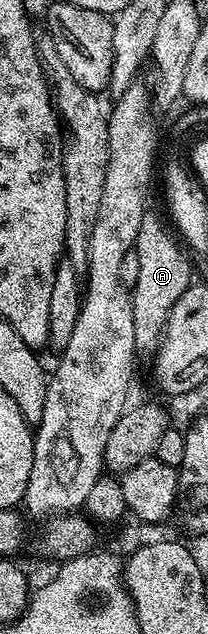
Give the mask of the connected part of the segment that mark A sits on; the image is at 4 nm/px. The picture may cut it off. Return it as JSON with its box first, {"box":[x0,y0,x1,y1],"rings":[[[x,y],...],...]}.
{"box":[132,214,192,354],"rings":[[[148,214],[140,226],[140,234],[136,234],[134,253],[140,261],[140,274],[132,289],[132,326],[136,326],[136,346],[142,354],[146,351],[149,353],[162,339],[172,306],[176,306],[180,294],[184,294],[184,290],[188,290],[192,283],[191,257],[184,251],[175,233],[170,232],[166,232],[165,226],[154,214]]]}

